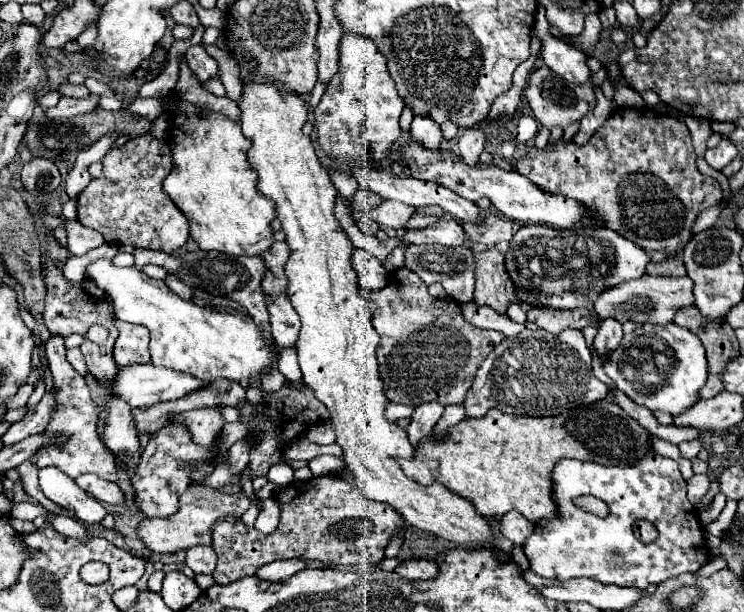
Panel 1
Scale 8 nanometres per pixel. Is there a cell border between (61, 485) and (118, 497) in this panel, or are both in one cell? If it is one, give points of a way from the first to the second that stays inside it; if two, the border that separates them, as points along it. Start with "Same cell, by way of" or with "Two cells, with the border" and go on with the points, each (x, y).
Two cells, with the border (74, 479), (79, 488), (82, 488), (87, 494), (90, 494), (91, 496), (93, 496), (93, 498), (95, 498), (95, 500), (102, 502), (104, 505)

